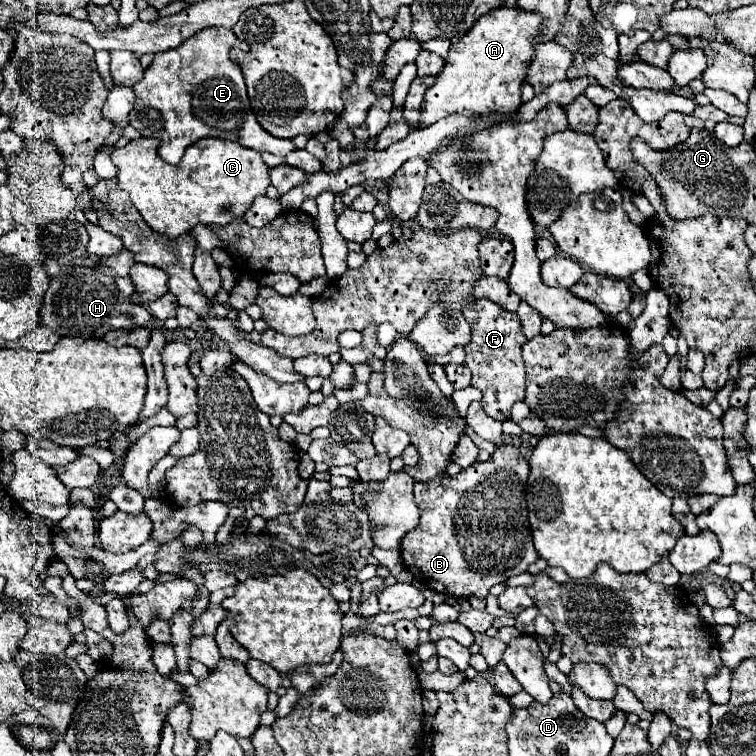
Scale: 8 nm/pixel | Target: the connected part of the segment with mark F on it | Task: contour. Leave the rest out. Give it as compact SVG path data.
M476 300L472 308L462 310L466 322L472 328L472 340L466 350L466 366L472 370L472 386L478 388L482 396L482 408L494 420L508 420L514 402L524 400L526 370L522 362L520 348L526 342L522 334L522 322L516 312L506 312L490 300Z

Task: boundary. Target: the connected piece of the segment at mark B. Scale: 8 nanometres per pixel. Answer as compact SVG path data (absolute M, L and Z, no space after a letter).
M500 444L486 462L476 462L452 478L446 476L428 484L416 484L414 498L420 508L420 522L402 538L400 544L402 560L414 574L414 578L436 592L450 594L456 598L486 598L488 590L494 584L500 584L510 576L526 572L526 568L538 560L524 498L528 472L528 462L520 454L520 450L512 444Z

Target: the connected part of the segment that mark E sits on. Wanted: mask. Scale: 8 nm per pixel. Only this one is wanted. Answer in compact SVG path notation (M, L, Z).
M226 28L200 30L198 34L190 36L186 42L182 42L178 48L158 52L154 56L152 64L148 66L148 70L144 72L144 78L134 84L136 102L134 102L134 110L130 112L130 126L134 126L142 136L160 140L158 154L164 162L178 164L184 154L184 148L188 148L190 144L194 144L202 138L210 138L210 136L222 138L222 140L232 140L232 142L238 142L242 146L256 150L256 152L270 152L276 156L286 156L296 149L292 140L274 138L258 124L254 112L250 110L250 100L246 94L246 84L244 84L242 72L240 72L238 64L234 64L228 58L230 48L234 48L234 46L244 48L244 42L238 40L232 30L226 30Z

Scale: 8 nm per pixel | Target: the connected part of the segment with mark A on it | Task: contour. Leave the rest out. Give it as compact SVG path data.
M500 6L498 10L490 10L490 14L484 14L456 44L452 44L444 70L438 74L438 80L434 82L434 86L428 88L424 96L422 126L430 126L452 112L460 112L466 116L514 112L518 104L522 104L520 84L524 82L526 66L532 60L540 36L542 36L542 16L538 12L518 10L518 6Z

